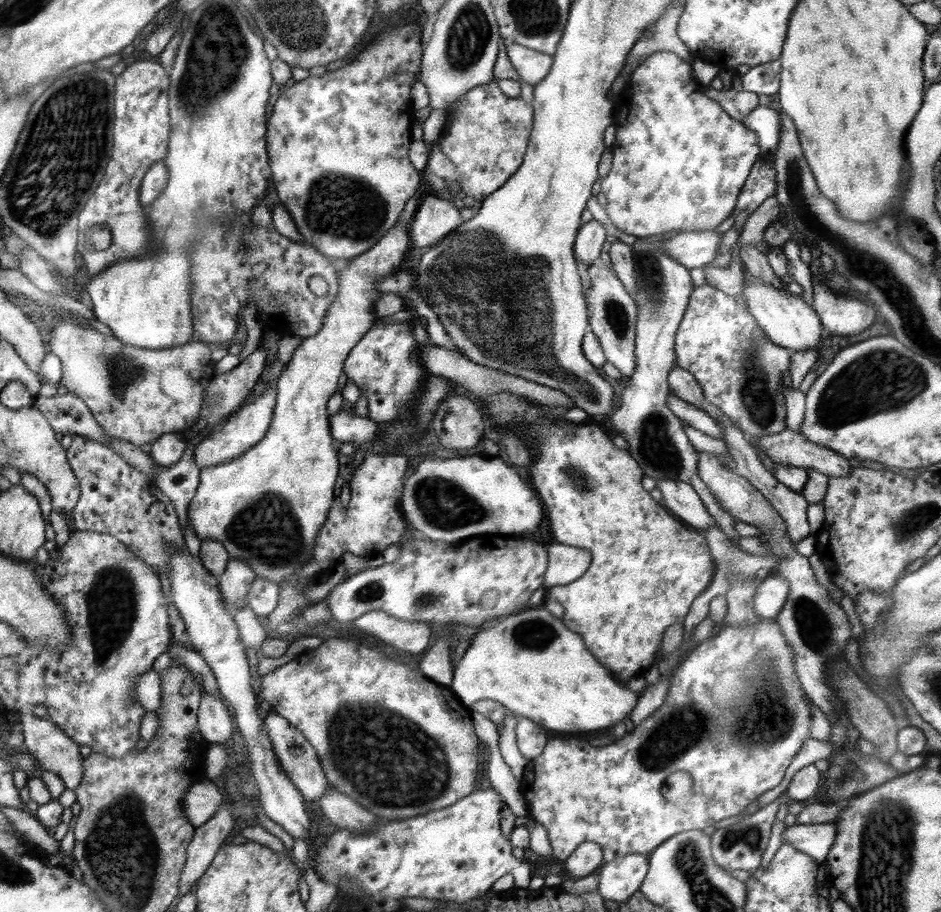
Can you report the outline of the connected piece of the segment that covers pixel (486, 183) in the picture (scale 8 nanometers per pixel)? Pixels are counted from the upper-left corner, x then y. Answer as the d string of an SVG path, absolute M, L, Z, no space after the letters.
M492 80L472 88L446 109L449 123L438 144L454 163L459 185L466 196L482 201L498 190L523 163L533 129L533 106L520 97L504 95L497 81Z

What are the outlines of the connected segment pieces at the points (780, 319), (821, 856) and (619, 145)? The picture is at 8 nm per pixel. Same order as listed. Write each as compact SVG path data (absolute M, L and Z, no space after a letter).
M741 268L740 272L744 273L744 291L742 292L744 292L747 300L745 306L749 314L756 320L758 327L764 331L764 334L776 346L787 348L790 351L818 350L817 346L820 342L820 336L822 336L822 326L818 314L811 308L810 304L806 304L801 296L792 295L786 286L782 289L774 289L768 287L766 283L762 283L762 281L756 281L756 279L754 281L746 281L746 270Z
M834 822L820 824L794 824L786 827L783 842L791 844L796 850L805 852L818 864L826 862L835 841L836 827Z
M657 51L646 57L634 68L630 76L625 80L625 84L617 90L613 114L616 134L612 145L612 167L606 177L598 181L597 193L603 198L604 208L612 224L624 233L625 239L656 238L656 234L666 234L666 232L684 233L714 230L718 225L722 225L722 222L733 213L740 189L744 186L752 165L761 157L758 135L747 126L744 126L742 121L730 117L718 102L706 96L704 90L705 88L693 78L691 65L674 52L669 51Z

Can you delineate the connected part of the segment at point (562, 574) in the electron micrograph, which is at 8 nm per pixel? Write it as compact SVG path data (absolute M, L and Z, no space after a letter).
M558 541L550 542L547 548L551 555L547 561L543 587L549 588L574 582L590 566L592 554Z

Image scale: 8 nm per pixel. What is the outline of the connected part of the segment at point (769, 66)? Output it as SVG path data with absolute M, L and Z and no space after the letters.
M768 61L749 67L748 72L741 75L743 90L756 92L763 99L779 91L781 75L781 62Z

